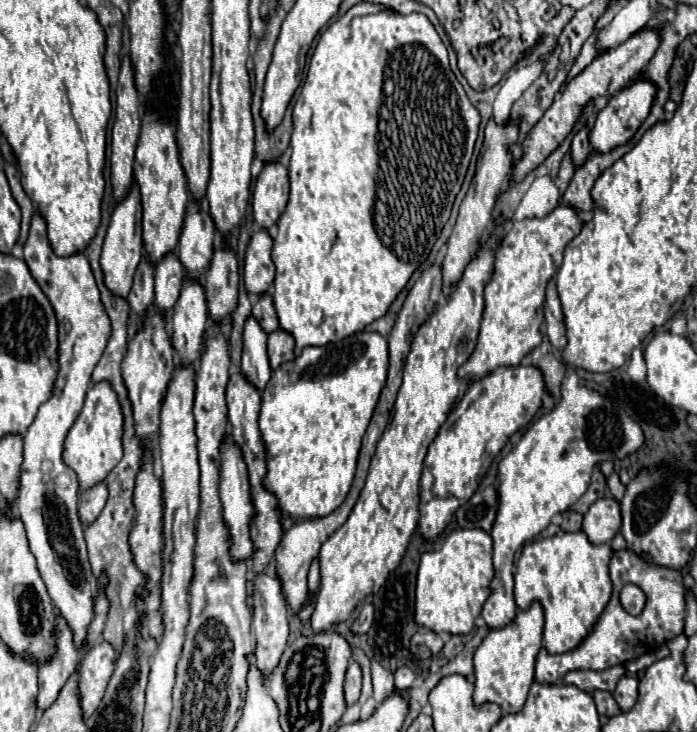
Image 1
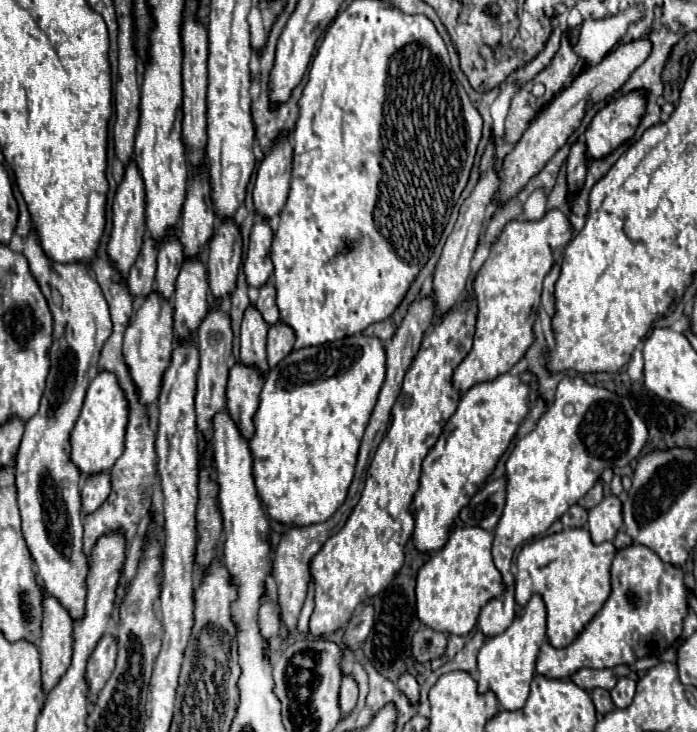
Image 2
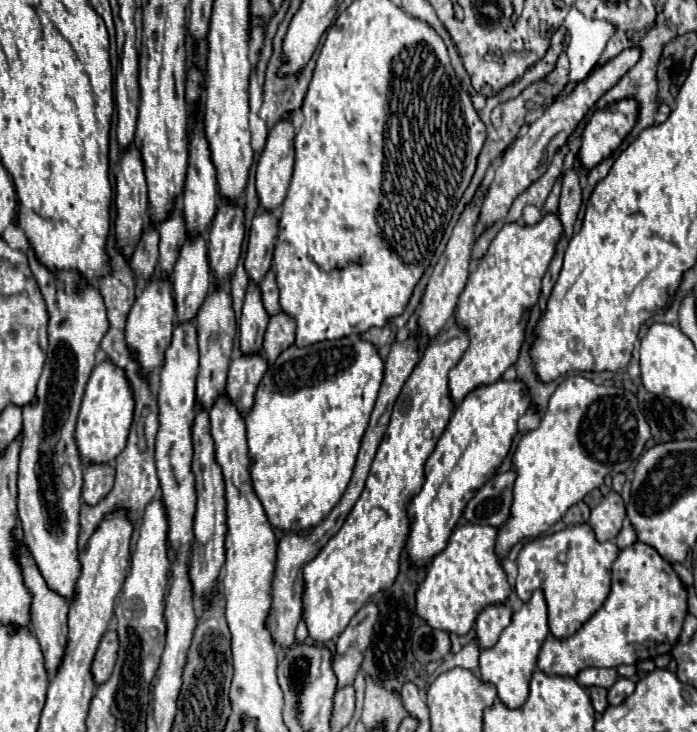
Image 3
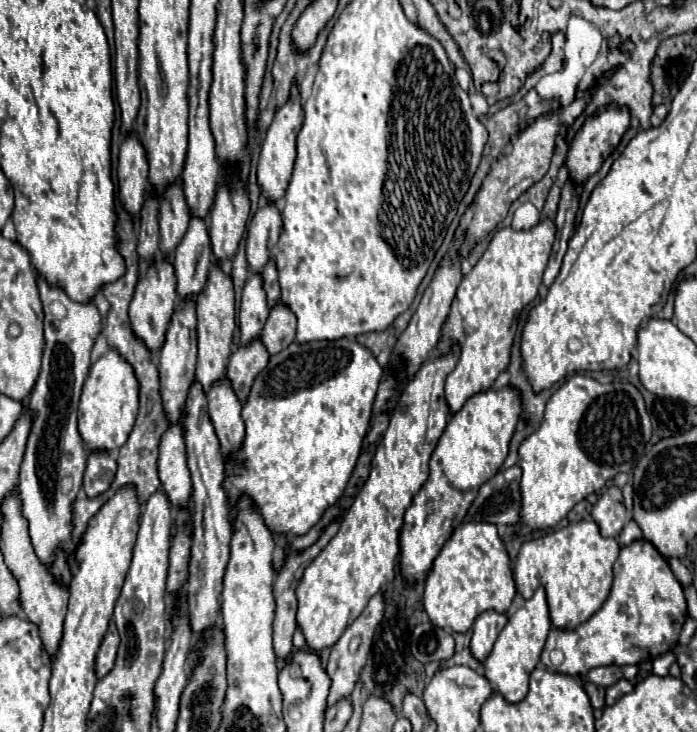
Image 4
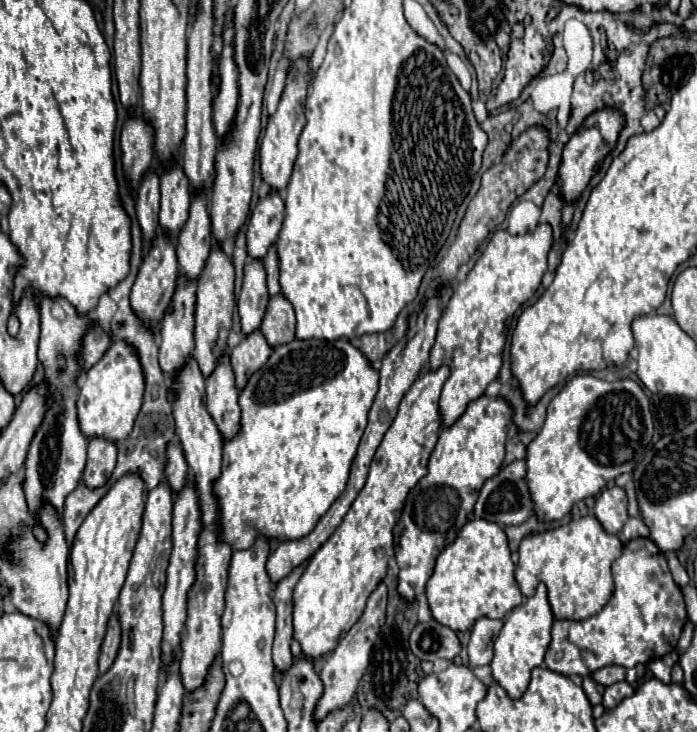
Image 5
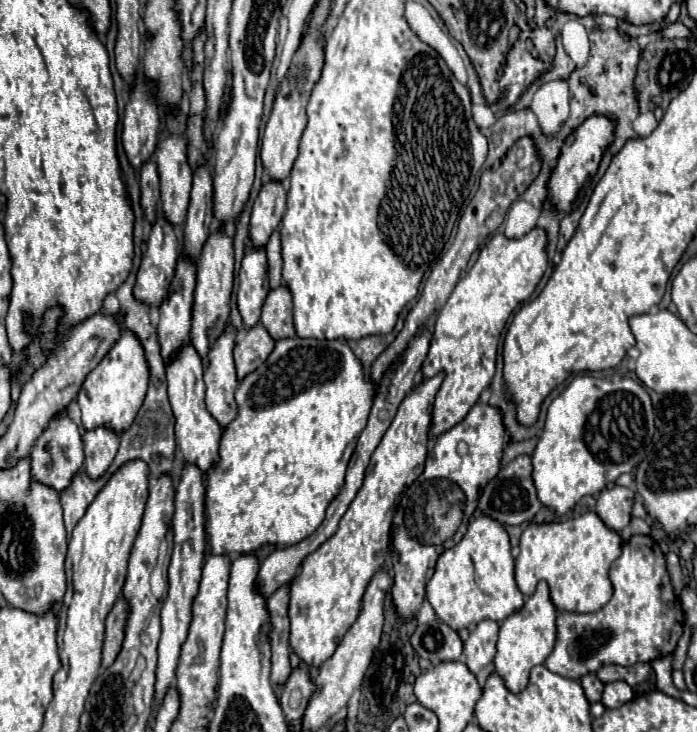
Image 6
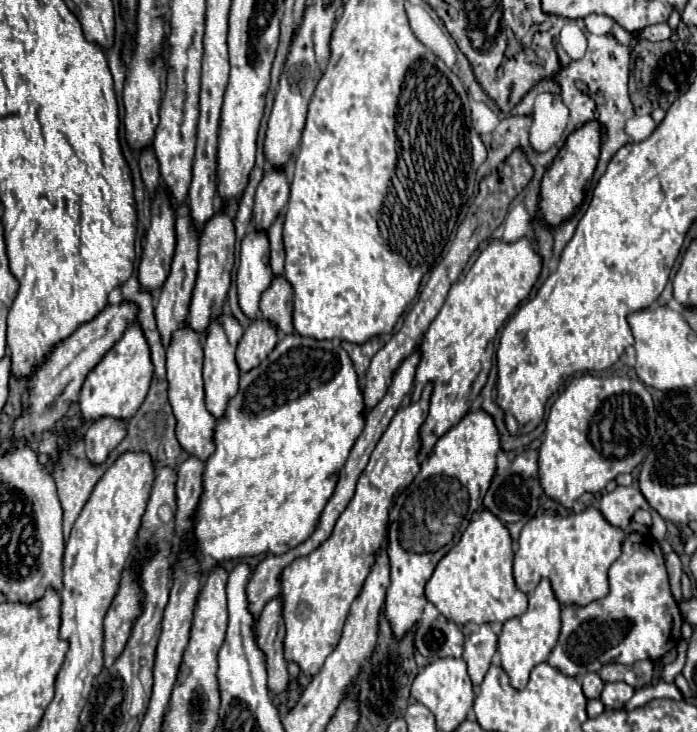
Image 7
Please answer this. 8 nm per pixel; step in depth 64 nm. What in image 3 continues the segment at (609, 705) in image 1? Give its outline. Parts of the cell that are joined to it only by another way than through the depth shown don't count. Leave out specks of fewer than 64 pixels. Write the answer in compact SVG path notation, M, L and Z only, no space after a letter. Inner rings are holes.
M592 686L592 688L588 688L588 694L590 694L590 698L592 698L594 710L602 714L602 712L608 708L608 700L606 700L608 690L606 690L606 688L596 688L596 686Z

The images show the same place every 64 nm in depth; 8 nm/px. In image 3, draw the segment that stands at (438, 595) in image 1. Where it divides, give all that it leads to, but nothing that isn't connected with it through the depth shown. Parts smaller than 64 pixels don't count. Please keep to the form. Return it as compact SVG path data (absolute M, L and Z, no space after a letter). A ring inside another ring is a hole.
M480 524L458 526L452 532L446 548L430 560L424 580L416 592L416 612L422 620L426 620L428 626L466 636L486 606L504 602L508 598L510 584L494 554L496 532L496 528Z

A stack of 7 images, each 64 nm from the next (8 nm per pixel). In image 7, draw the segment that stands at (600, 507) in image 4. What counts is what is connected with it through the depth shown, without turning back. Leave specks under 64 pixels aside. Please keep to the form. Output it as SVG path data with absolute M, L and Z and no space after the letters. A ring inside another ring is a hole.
M618 486L614 492L604 492L598 502L598 510L602 512L602 516L612 526L622 530L630 524L632 514L638 508L648 508L646 498L640 494L640 490L626 486Z

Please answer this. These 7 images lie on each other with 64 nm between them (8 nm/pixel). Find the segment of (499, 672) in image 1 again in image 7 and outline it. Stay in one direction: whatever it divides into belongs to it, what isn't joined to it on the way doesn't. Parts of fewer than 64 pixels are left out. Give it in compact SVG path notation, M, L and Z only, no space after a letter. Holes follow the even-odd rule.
M544 578L536 586L536 590L528 594L528 610L522 616L516 616L504 622L504 628L498 636L500 666L508 674L510 684L516 690L522 690L528 684L530 670L536 664L546 662L546 658L550 656L552 648L558 642L558 634L560 634L560 604L552 592L550 582Z

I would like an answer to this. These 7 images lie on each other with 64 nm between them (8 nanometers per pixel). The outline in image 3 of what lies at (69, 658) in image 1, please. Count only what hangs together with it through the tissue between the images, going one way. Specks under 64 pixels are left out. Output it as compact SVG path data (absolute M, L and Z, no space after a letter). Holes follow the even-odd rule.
M22 546L18 550L18 558L20 558L20 566L22 566L24 584L34 596L34 600L32 600L32 630L34 630L34 636L38 638L38 642L40 642L48 678L52 678L52 676L56 676L56 672L58 672L58 668L64 660L64 652L66 652L66 644L68 644L68 608L70 608L70 604L68 604L66 598L58 596L56 592L52 592L46 586L46 582L44 582L42 574L38 572L34 560L28 556L26 546Z

